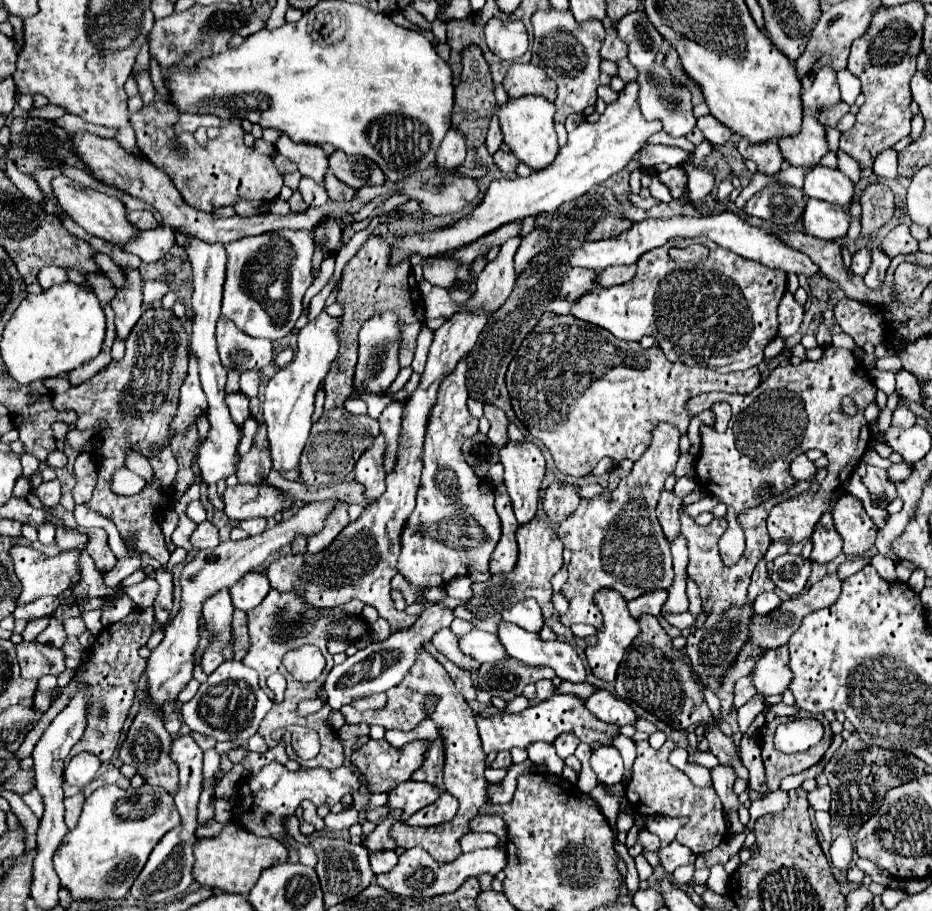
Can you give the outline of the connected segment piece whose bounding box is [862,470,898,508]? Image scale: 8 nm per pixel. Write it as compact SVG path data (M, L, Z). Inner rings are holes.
M868 470L866 476L862 478L862 484L870 490L870 496L872 496L872 502L880 508L886 508L898 494L896 494L896 486L886 482L884 478L868 478L870 472L876 472L876 470Z

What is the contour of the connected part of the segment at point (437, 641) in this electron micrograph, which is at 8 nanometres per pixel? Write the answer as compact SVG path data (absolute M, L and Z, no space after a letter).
M442 628L440 632L434 634L432 644L436 646L436 650L440 654L444 654L448 660L452 660L454 664L458 664L458 668L468 670L468 672L478 672L480 664L470 660L470 656L466 656L460 648L458 648L458 638L452 634L450 628Z

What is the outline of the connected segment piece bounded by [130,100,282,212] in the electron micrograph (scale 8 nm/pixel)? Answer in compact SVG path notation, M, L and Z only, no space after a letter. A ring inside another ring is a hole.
M156 100L152 106L144 106L130 116L140 150L154 162L154 166L162 168L172 178L186 204L202 212L212 212L218 206L232 206L238 198L266 202L278 198L282 176L274 168L270 156L244 144L244 128L238 122L224 124L218 138L208 140L206 146L200 146L192 134L182 134L178 138L174 136L172 124L176 120L178 112L164 100ZM178 148L186 148L186 156L182 156Z

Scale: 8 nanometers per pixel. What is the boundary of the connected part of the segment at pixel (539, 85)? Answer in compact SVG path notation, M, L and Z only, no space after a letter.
M514 62L508 68L508 74L504 78L504 90L510 98L518 96L544 96L546 100L556 98L556 84L546 76L546 72L534 64L520 64Z

